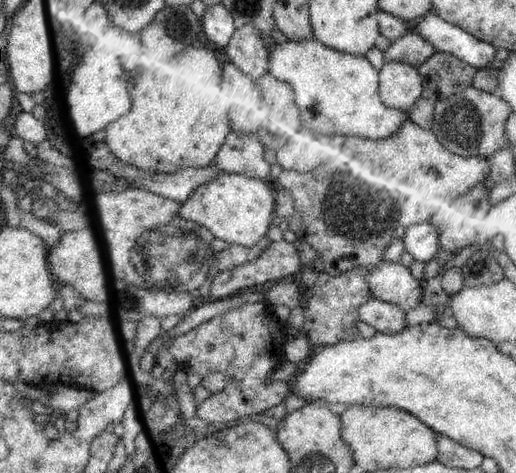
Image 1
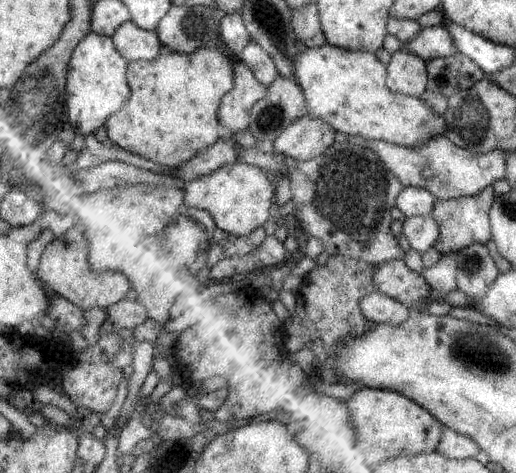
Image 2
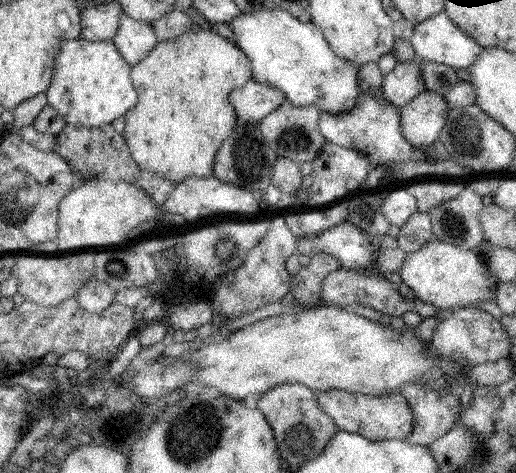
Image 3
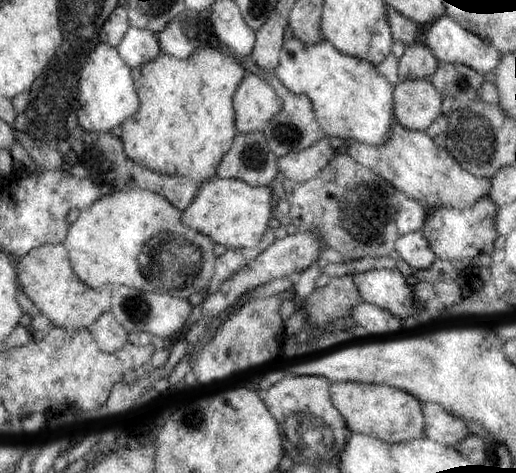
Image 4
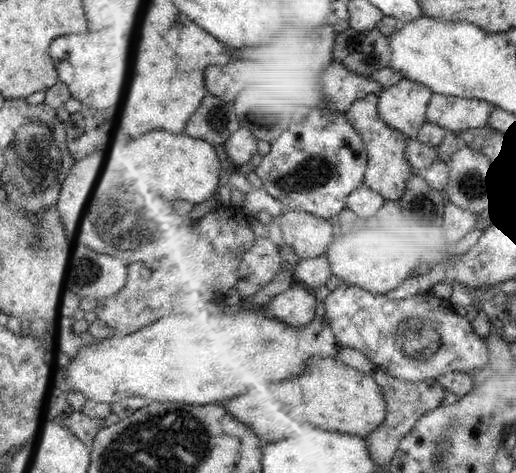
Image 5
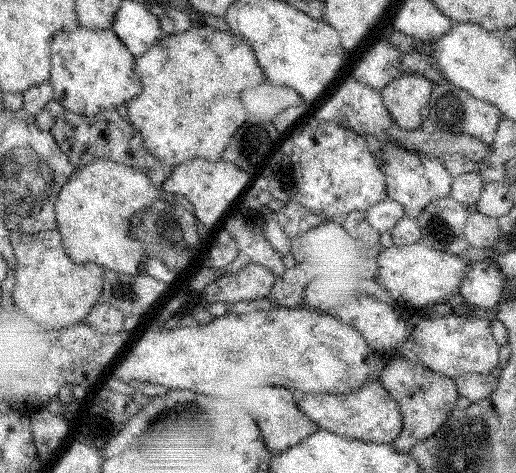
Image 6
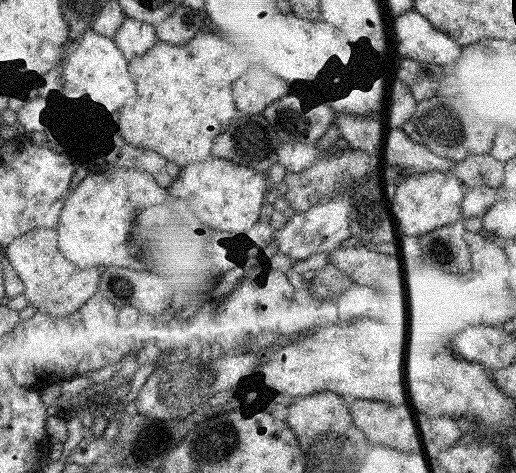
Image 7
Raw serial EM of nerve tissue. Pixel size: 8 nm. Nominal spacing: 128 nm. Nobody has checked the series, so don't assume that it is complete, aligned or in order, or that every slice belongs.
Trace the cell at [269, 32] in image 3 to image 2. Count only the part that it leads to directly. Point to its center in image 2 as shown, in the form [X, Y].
[348, 89]

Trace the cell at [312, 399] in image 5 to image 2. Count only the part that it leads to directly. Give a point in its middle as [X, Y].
[390, 425]

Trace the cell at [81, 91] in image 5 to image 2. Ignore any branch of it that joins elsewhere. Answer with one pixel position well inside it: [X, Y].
[97, 74]

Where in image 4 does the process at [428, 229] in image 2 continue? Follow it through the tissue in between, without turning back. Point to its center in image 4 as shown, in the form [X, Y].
[414, 250]

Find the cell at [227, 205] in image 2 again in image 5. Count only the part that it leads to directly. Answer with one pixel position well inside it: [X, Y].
[185, 169]

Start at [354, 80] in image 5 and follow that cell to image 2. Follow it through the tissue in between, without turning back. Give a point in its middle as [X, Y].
[431, 43]

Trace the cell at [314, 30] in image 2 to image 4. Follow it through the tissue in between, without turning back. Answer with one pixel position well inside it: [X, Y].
[304, 19]

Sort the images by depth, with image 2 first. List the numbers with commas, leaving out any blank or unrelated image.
2, 1, 4, 7, 3, 6, 5

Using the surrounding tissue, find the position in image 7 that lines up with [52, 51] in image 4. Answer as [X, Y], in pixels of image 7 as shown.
[48, 48]

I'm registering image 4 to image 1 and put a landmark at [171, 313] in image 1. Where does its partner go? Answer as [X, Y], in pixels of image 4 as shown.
[180, 325]

